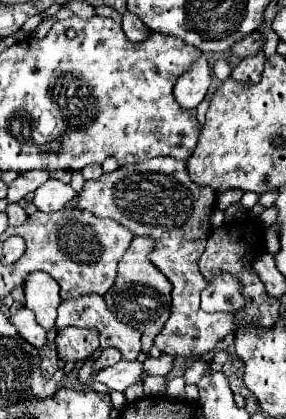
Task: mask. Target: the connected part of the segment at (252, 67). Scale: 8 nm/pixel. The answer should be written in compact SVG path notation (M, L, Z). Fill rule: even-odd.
M263 51L253 55L253 57L247 57L243 59L233 71L231 71L231 79L235 81L241 81L241 83L259 83L261 79L261 71L263 71L263 65L265 65L265 55Z

